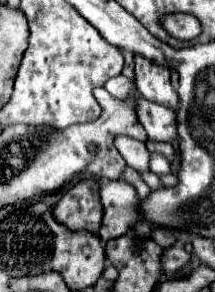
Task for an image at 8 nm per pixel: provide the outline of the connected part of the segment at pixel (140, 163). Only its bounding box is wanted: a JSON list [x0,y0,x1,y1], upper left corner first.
[114,136,150,172]

